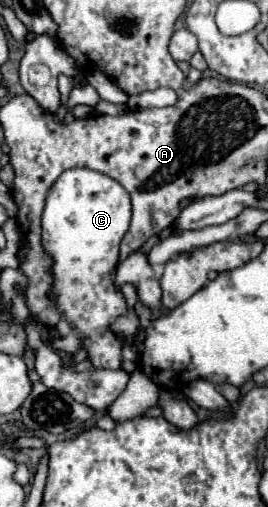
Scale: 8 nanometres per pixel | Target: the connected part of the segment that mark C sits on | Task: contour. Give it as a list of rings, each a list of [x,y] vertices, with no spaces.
[[[71,168],[59,176],[59,180],[49,188],[45,210],[41,216],[41,244],[43,250],[51,256],[51,290],[47,296],[57,304],[61,318],[81,336],[83,350],[89,354],[93,368],[123,368],[121,350],[125,340],[111,330],[111,320],[127,314],[127,302],[123,292],[115,286],[115,272],[119,264],[119,244],[129,228],[131,220],[131,200],[125,188],[111,180],[109,176],[89,170],[89,168]]]

